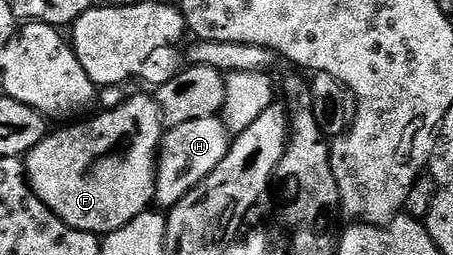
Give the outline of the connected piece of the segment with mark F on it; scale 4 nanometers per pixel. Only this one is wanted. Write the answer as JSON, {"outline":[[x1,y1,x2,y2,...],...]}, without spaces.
{"outline":[[134,95,119,107,90,118,59,126,59,131,51,130,26,154,24,166,30,188,60,221,77,231,105,237,151,210,158,188,158,149,162,146,164,120,157,98,146,95]]}

